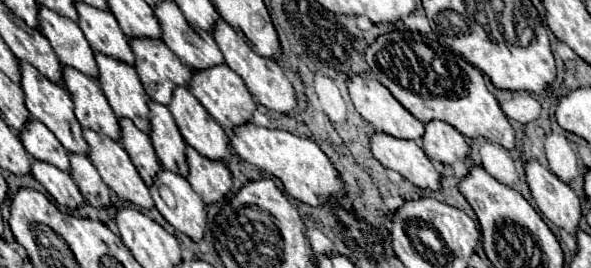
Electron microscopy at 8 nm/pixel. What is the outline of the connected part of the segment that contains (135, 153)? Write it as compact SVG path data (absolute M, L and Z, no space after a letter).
M119 119L119 125L121 125L121 145L129 153L131 161L137 167L145 185L153 187L155 177L163 167L161 167L159 157L155 155L149 135L141 133L129 119Z

